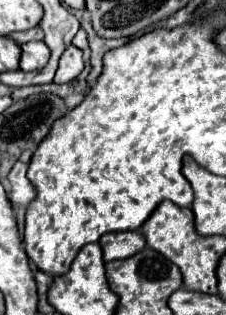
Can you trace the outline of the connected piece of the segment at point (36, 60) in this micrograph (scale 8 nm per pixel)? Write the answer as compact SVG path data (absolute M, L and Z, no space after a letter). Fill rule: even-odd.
M29 41L25 45L21 45L23 55L21 55L21 63L19 69L23 71L37 71L43 69L43 65L47 65L49 61L49 47L43 41Z

